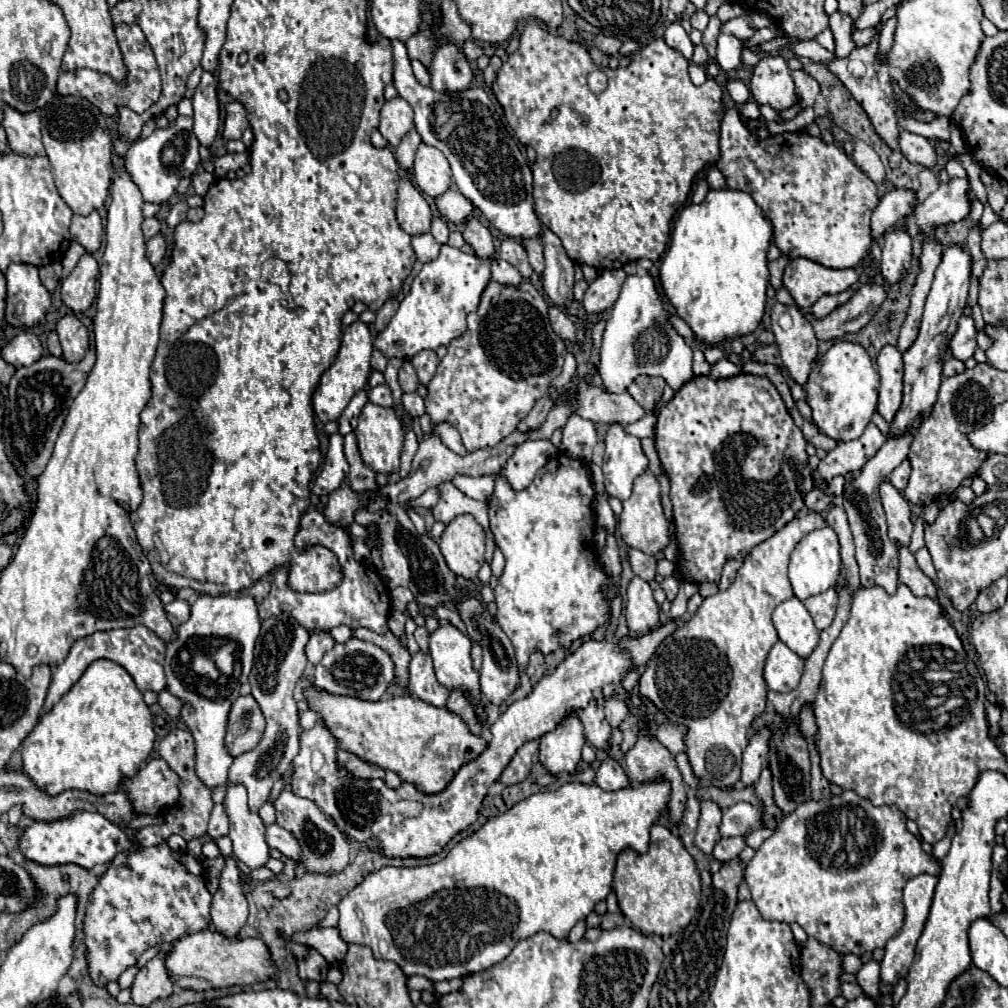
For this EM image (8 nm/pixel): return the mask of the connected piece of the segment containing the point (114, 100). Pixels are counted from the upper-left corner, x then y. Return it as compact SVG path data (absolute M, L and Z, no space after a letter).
M136 24L116 26L116 40L124 54L124 64L128 68L124 84L116 84L112 78L108 78L108 74L100 74L100 72L92 72L92 70L74 70L74 72L60 74L58 94L86 98L88 102L92 102L96 108L100 108L108 116L116 116L118 106L128 106L138 114L148 110L160 98L160 72L158 72L154 52L152 52L150 44L146 42L142 30Z

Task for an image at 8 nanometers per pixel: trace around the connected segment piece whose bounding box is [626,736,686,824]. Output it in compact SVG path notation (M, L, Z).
M640 736L636 746L626 754L626 774L630 782L654 782L662 776L672 786L672 794L668 800L670 822L678 824L684 814L686 802L686 784L678 772L674 756L652 736Z

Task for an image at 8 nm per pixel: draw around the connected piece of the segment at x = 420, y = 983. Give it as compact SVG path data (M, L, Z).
M414 975L407 978L407 987L409 990L415 989L418 991L427 990L434 994L434 986L432 982L422 976Z

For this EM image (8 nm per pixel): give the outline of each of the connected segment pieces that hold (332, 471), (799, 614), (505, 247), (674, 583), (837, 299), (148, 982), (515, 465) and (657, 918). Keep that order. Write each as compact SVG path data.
M336 432L330 436L330 448L326 454L326 462L312 484L312 492L316 496L326 496L334 492L344 482L346 474L348 474L348 462L344 458L344 438Z
M796 596L778 604L772 620L780 640L800 658L808 658L818 646L818 630L812 622L812 616Z
M504 238L498 256L500 256L502 260L510 262L516 270L520 270L520 274L522 274L524 280L530 278L530 274L532 274L532 266L528 264L528 256L526 256L526 252L524 252L524 246L522 246L518 240Z
M674 577L665 578L661 583L658 583L656 580L650 582L650 584L660 584L661 588L664 589L666 597L669 601L673 601L676 598L679 588L679 581Z
M840 292L840 294L828 294L828 296L822 296L822 298L810 308L810 312L812 312L816 318L824 318L824 316L828 316L836 306L848 302L850 296L852 296L850 292Z
M160 950L146 966L140 968L136 980L132 984L132 1002L140 1006L148 1006L158 998L168 998L174 990L174 982L170 980L166 968L168 950Z
M528 440L522 442L504 466L504 478L514 490L526 488L536 472L546 466L548 458L556 456L558 448L550 440Z
M654 824L650 830L650 846L646 854L638 854L632 848L624 848L618 854L614 890L618 894L620 910L632 926L648 936L660 934L662 938L672 936L690 924L698 912L702 894L694 858L686 852L680 838L660 824Z

